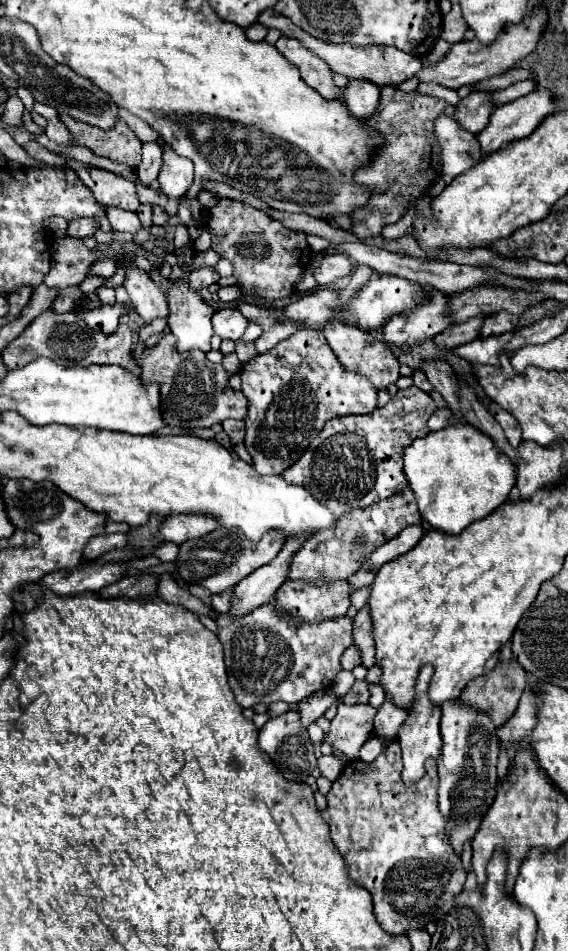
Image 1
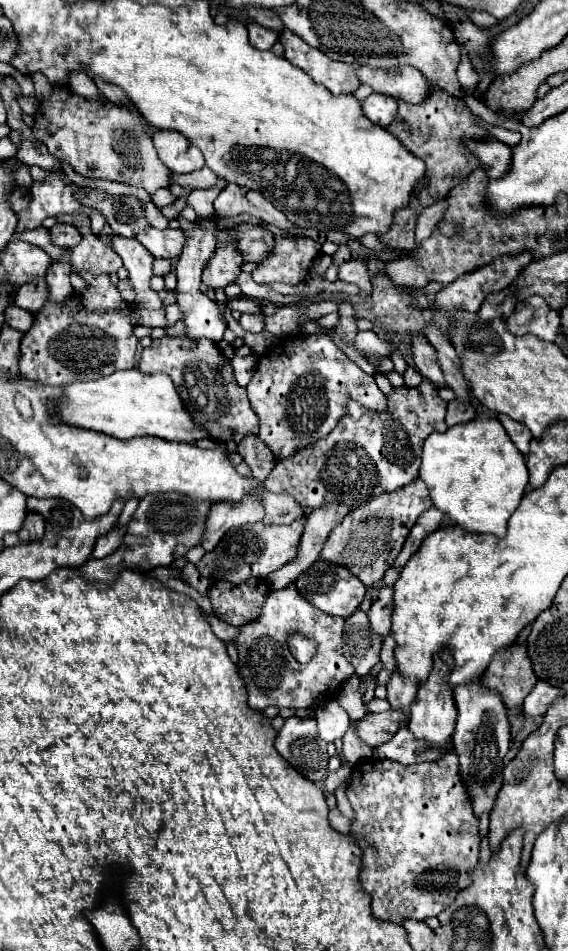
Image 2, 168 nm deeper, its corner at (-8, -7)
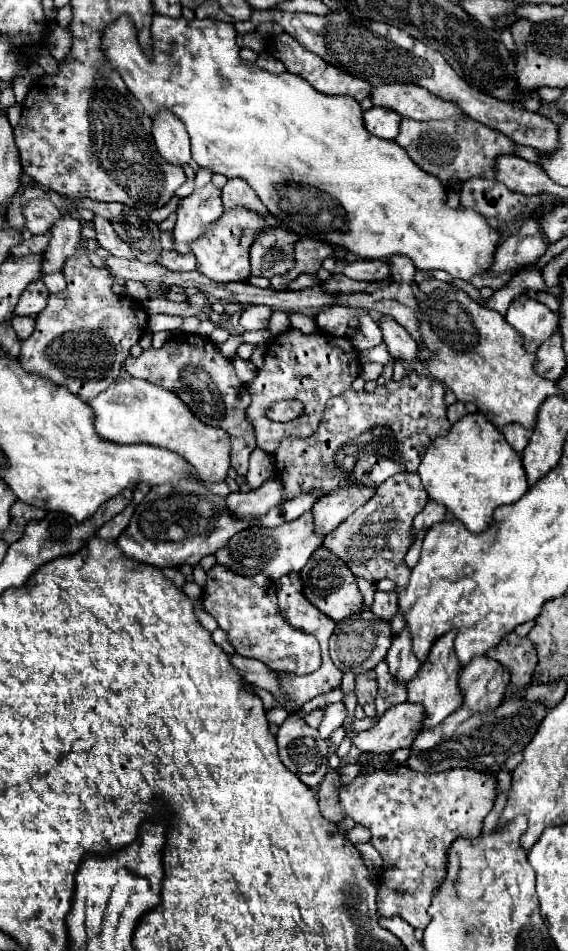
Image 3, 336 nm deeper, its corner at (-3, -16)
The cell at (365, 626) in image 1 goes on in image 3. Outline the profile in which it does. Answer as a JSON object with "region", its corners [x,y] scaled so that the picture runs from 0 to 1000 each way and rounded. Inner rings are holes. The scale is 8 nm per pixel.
{"region":[[[660,623],[660,633],[653,637],[653,644],[674,652],[688,652],[699,646],[699,623]]]}

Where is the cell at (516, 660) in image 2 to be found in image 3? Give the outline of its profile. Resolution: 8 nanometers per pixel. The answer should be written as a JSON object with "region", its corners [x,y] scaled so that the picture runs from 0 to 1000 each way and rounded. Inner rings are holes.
{"region":[[[896,665],[871,681],[864,681],[864,683],[857,686],[857,690],[868,692],[868,694],[875,694],[875,696],[882,696],[889,702],[896,702],[896,707],[900,707],[900,719],[903,719],[907,723],[924,723],[924,721],[935,717],[935,707],[942,705],[945,688],[942,688],[938,675],[935,675],[928,669],[917,671],[917,669],[910,669],[907,665]]]}

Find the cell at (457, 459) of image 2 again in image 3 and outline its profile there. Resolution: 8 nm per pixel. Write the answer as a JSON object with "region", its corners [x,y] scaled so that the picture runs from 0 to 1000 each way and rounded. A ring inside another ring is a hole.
{"region":[[[847,433],[805,442],[787,458],[773,458],[752,471],[738,490],[738,501],[755,524],[776,528],[829,559],[850,559],[864,551],[875,532],[910,528],[931,513],[917,479]]]}

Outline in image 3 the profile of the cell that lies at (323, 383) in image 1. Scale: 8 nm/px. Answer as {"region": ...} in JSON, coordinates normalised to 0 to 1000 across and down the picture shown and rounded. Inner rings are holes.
{"region":[[[509,345],[502,351],[481,355],[467,370],[463,387],[452,389],[452,395],[438,404],[445,423],[435,431],[435,437],[449,450],[452,469],[477,477],[484,475],[498,458],[523,458],[523,461],[548,458],[565,444],[576,421],[618,408],[618,402],[625,400],[629,391],[632,391],[632,376],[625,364],[607,353],[604,355],[579,353],[562,345],[548,351],[533,351],[523,345]],[[488,421],[530,421],[537,427],[533,437],[502,446],[474,442],[467,431],[474,429],[477,423]]]}

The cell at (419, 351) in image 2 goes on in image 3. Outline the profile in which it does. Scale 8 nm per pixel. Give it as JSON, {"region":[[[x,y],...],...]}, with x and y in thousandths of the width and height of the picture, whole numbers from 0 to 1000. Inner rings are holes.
{"region":[[[671,332],[667,345],[674,349],[674,360],[681,362],[688,376],[713,379],[713,381],[734,379],[734,362],[731,362],[727,353],[717,347],[710,347],[706,341],[688,336],[688,332]]]}

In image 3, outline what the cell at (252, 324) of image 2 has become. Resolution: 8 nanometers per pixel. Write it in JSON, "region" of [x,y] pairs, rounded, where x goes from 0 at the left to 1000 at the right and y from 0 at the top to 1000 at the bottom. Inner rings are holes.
{"region":[[[445,322],[445,324],[435,324],[435,326],[424,330],[421,341],[424,341],[428,347],[460,347],[460,345],[470,345],[477,330],[481,330],[477,324]]]}

